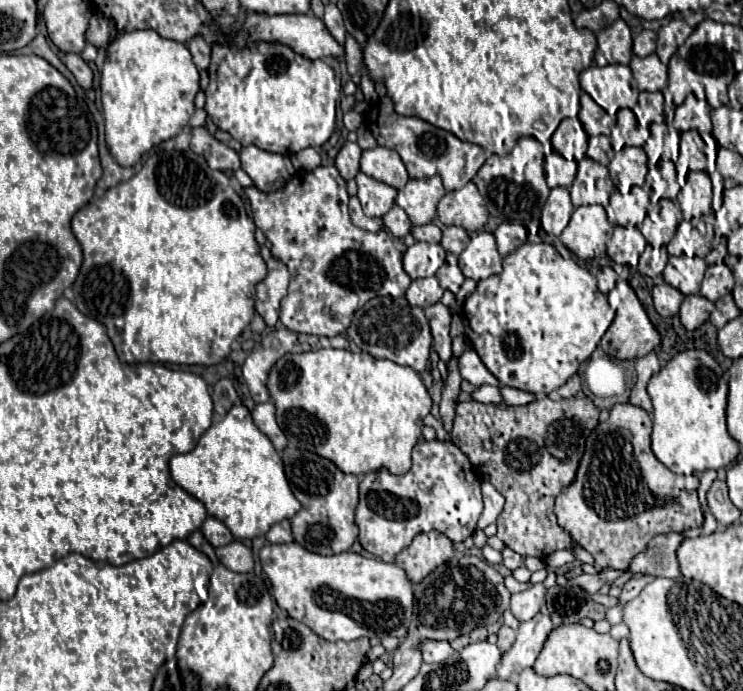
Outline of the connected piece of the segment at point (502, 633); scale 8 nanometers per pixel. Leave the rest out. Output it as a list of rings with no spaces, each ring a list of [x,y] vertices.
[[[503,625],[503,627],[499,629],[499,633],[497,633],[497,647],[499,647],[501,651],[507,651],[507,649],[513,645],[513,641],[515,641],[515,631],[513,631],[511,627]]]

